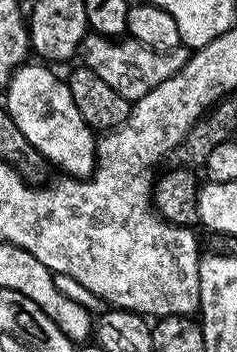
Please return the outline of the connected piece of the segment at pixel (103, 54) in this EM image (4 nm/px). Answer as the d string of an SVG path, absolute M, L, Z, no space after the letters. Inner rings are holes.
M87 35L81 46L82 64L109 83L117 95L132 103L148 95L165 79L177 75L189 61L190 54L191 51L184 45L174 48L170 53L158 53L134 39L112 39L98 35Z

